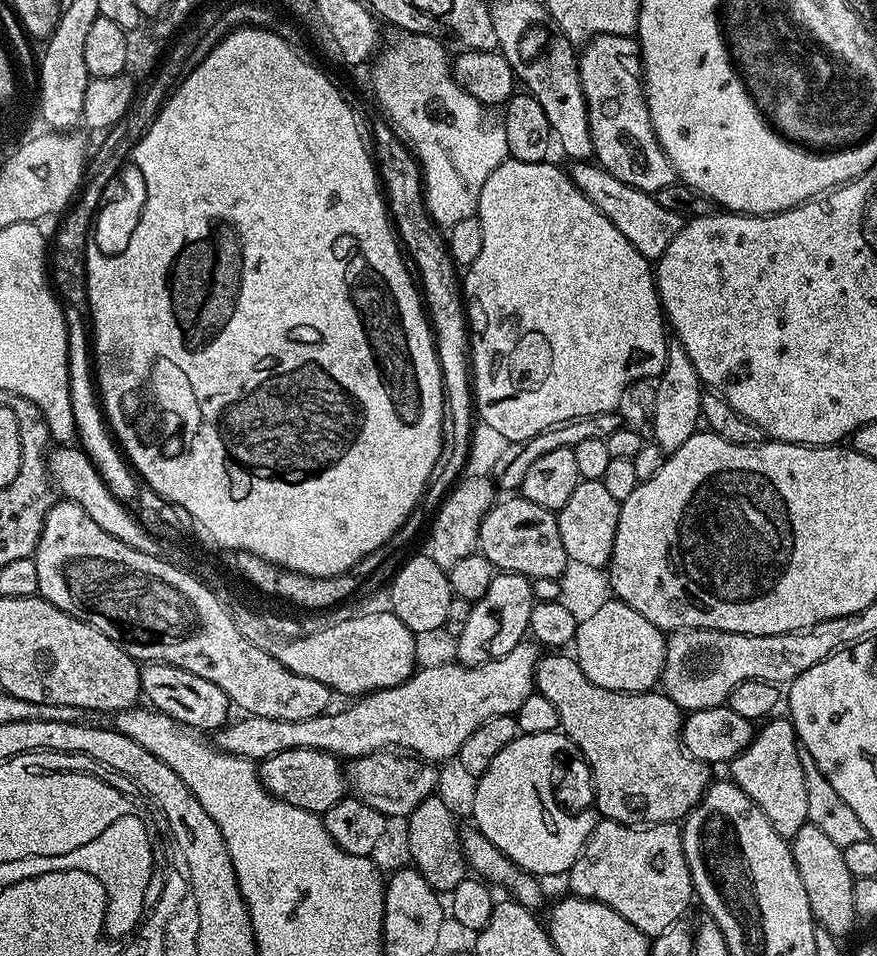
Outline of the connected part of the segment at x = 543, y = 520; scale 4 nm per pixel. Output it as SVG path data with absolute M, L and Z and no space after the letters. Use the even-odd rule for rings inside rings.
M521 496L495 503L484 515L478 536L481 555L497 571L518 573L529 580L559 579L567 568L568 555L562 544L555 513Z

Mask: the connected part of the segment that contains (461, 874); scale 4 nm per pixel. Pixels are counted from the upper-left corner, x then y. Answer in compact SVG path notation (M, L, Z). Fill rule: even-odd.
M439 795L428 797L413 812L406 817L408 822L408 841L410 854L408 855L411 867L417 868L430 882L430 886L437 894L450 894L458 882L466 879L466 863L461 844L461 829L456 829L456 820L448 809L444 800L439 800Z

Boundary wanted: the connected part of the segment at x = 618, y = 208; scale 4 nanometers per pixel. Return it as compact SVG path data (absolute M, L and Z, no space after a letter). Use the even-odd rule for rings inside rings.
M576 162L571 167L570 175L574 186L578 186L578 190L582 190L582 194L586 194L586 198L590 198L590 202L594 202L594 206L598 206L598 210L606 214L606 218L610 218L610 222L614 222L622 234L626 234L626 238L630 238L630 246L634 246L649 262L659 260L666 246L670 246L682 227L681 216L670 210L662 210L655 195L618 182L614 174L595 162Z

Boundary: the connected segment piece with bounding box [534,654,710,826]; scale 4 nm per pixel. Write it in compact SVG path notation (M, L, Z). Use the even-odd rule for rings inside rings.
M568 654L541 655L539 662L536 663L536 682L534 688L535 691L541 692L546 698L550 698L550 702L554 702L555 708L558 709L560 728L569 740L576 743L578 750L584 755L584 761L590 766L590 770L592 771L592 785L596 791L594 807L597 813L605 820L616 820L619 824L630 824L633 826L670 824L683 821L684 817L691 812L692 807L704 796L704 792L710 783L710 777L708 777L710 768L704 761L694 759L684 748L684 741L682 739L682 709L660 690L650 692L615 692L614 690L606 690L597 684L592 684L590 678L586 678L586 674L582 674L580 663L571 655L564 655Z

